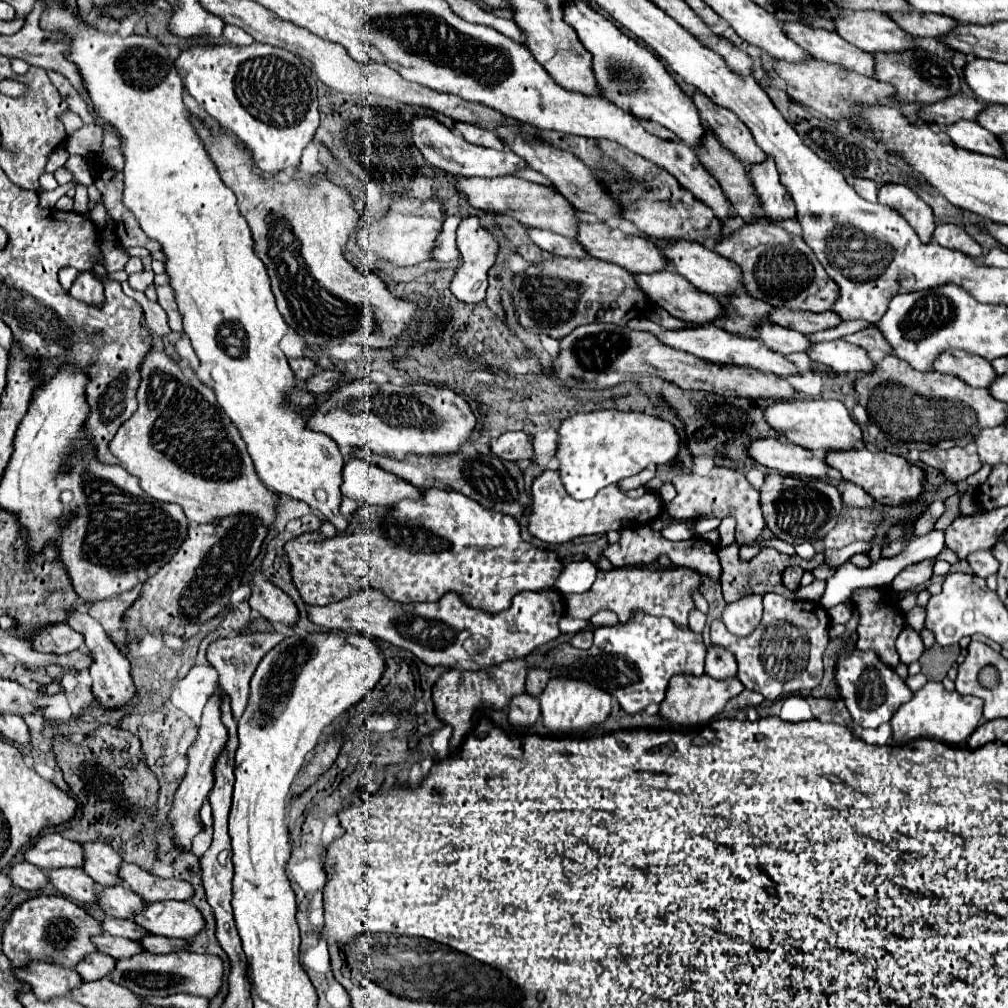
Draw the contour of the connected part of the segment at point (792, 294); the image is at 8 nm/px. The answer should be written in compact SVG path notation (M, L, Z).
M750 221L740 229L724 235L716 241L714 251L742 269L744 289L774 307L802 309L802 311L830 311L832 301L836 301L836 283L824 273L820 261L802 237L790 235L780 225L768 221Z

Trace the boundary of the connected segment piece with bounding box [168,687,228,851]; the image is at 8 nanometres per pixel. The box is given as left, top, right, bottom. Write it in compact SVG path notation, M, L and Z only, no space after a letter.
M216 687L216 691L212 693L212 697L208 699L208 703L204 705L204 713L198 725L198 737L194 741L194 745L188 749L188 767L186 767L186 775L180 783L180 787L174 793L174 801L172 801L172 809L168 811L168 821L172 827L172 843L176 849L188 851L192 839L200 833L202 829L202 821L200 821L200 807L206 801L208 793L214 787L214 767L218 757L222 755L226 743L228 743L228 729L222 723L222 713L220 713L220 703L222 703L222 689Z

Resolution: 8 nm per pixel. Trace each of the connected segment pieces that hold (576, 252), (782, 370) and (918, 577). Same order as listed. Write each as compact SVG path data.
M528 229L528 237L532 239L534 245L540 249L560 255L560 257L588 257L584 249L580 249L580 243L572 237L562 237L552 231L542 231L542 229Z
M632 319L632 323L628 323L630 329L640 329L640 331L652 331L656 337L660 337L664 343L680 349L680 351L686 351L686 353L692 353L700 359L706 359L706 361L712 361L712 363L728 363L728 365L748 365L752 369L758 369L758 371L770 371L778 377L790 377L790 375L798 375L798 367L794 363L790 363L786 357L778 355L778 353L772 353L768 347L764 347L758 339L752 339L752 337L742 337L742 335L734 335L734 333L728 333L716 325L706 325L706 327L698 327L698 329L682 329L682 331L666 331L662 333L660 325L648 321L648 319Z
M928 559L928 561L920 561L916 565L906 567L902 573L898 573L898 577L890 585L886 585L886 589L900 593L900 591L914 589L918 585L924 585L932 577L932 573L934 573L932 571L934 569L934 563L936 563L934 559Z

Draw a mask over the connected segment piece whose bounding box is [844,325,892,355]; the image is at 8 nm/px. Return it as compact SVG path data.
M864 327L862 331L858 331L858 333L854 333L854 335L848 335L848 337L844 337L846 341L850 341L850 343L856 343L858 347L862 347L862 349L866 349L866 351L880 351L880 353L884 353L884 355L888 355L888 353L892 353L892 347L888 345L888 341L884 339L884 335L878 331L878 327Z

